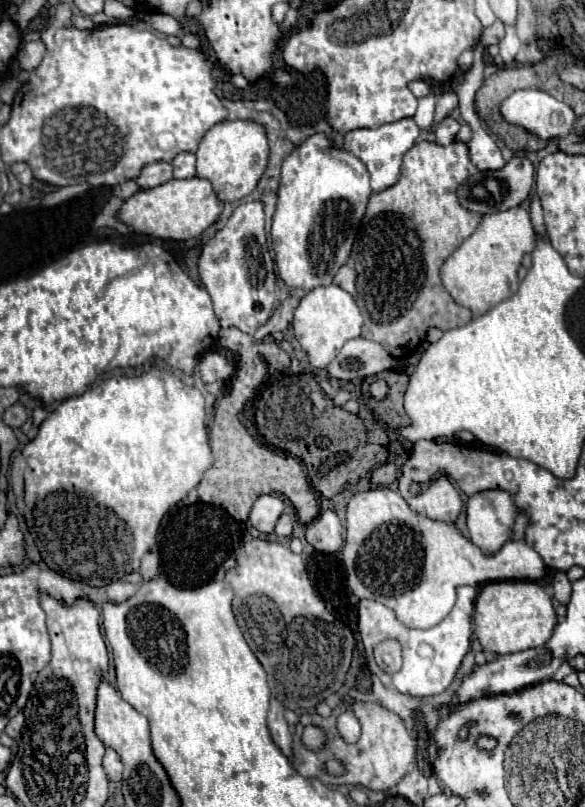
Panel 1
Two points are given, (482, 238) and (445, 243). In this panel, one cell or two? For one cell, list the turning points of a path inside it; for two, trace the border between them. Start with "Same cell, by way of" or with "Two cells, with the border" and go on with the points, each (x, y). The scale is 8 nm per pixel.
Two cells, with the border (444, 263), (452, 255), (452, 252), (459, 248), (464, 243), (464, 240), (467, 240), (476, 231), (482, 219)

